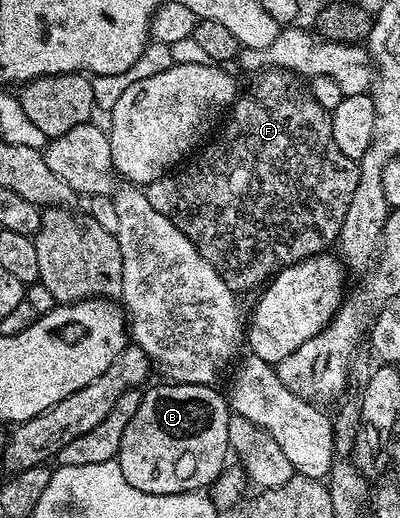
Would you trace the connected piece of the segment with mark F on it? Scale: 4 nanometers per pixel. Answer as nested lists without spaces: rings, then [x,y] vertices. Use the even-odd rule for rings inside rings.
[[[265,68],[253,78],[252,87],[232,103],[224,131],[199,151],[200,159],[181,165],[146,187],[150,205],[196,245],[234,292],[255,291],[283,266],[325,253],[340,237],[360,171],[357,159],[343,154],[334,141],[331,113],[299,86],[297,75]]]

